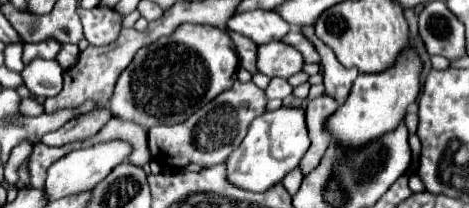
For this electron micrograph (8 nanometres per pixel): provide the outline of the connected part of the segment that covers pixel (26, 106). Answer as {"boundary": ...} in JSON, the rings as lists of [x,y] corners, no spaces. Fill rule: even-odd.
{"boundary":[[[22,98],[20,103],[19,112],[26,116],[39,116],[44,113],[42,104],[29,98]]]}

